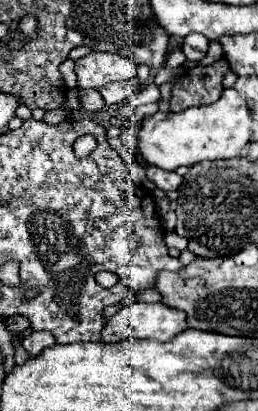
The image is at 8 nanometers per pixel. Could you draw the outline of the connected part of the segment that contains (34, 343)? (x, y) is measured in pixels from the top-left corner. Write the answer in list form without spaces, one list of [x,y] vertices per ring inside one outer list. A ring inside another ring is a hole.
[[[31,332],[31,334],[25,336],[21,342],[23,342],[21,346],[29,352],[29,356],[35,358],[35,356],[39,356],[45,348],[53,346],[53,344],[55,344],[55,338],[53,338],[49,332]]]

